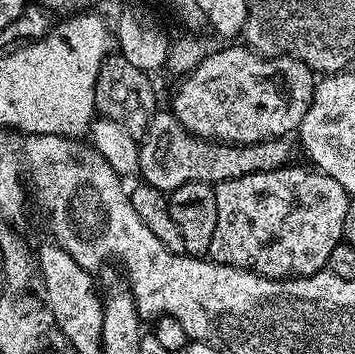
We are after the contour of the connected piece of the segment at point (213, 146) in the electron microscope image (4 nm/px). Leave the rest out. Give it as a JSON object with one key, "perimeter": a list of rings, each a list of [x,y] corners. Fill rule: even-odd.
{"perimeter":[[[159,109],[139,139],[139,175],[144,182],[166,193],[179,189],[179,185],[184,183],[216,185],[251,173],[263,173],[286,166],[290,162],[289,154],[293,151],[289,142],[288,138],[268,139],[265,143],[239,147],[232,143],[201,139],[185,130],[185,126],[173,116],[172,110]]]}

